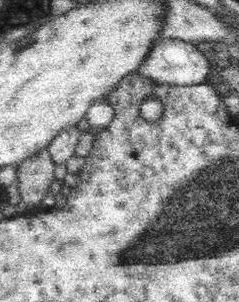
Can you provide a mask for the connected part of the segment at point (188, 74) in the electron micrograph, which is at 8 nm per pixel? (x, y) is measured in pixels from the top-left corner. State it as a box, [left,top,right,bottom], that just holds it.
[134,39,210,85]

